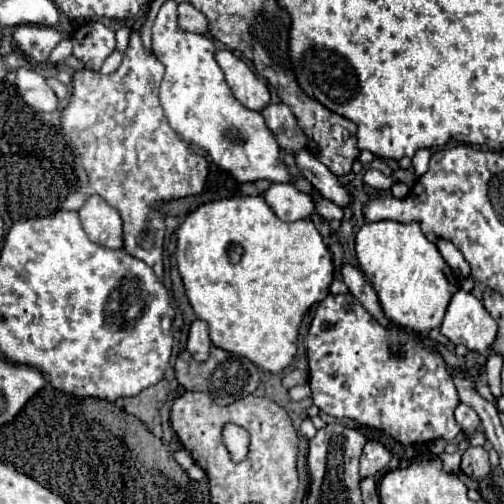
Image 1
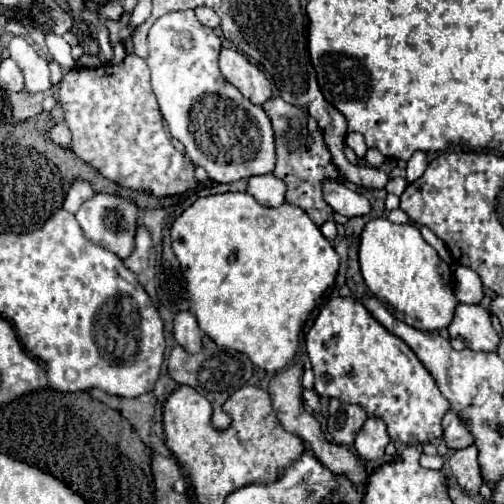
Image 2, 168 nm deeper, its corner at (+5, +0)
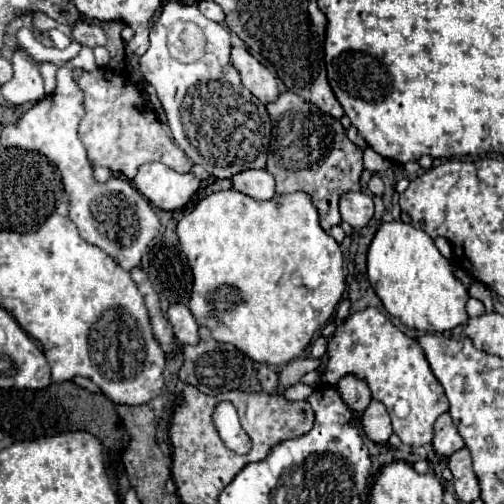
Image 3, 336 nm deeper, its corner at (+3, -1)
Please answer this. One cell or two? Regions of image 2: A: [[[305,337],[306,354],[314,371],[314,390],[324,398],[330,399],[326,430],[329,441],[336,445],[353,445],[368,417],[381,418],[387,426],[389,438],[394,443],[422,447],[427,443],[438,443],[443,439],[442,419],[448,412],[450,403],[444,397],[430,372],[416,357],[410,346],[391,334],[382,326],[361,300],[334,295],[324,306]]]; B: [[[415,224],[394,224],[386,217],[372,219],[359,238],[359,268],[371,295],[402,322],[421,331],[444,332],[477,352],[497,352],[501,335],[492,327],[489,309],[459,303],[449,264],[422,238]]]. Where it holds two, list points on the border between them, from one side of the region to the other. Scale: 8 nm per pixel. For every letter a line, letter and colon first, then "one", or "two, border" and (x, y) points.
A: two, border (330, 399), (337, 397), (348, 403), (359, 404), (369, 416)
B: two, border (459, 303), (454, 309), (451, 322), (445, 330)

